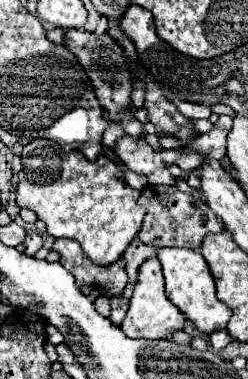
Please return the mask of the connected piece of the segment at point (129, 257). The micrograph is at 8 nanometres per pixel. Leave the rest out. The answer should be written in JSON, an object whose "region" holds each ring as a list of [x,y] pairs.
{"region":[[[138,238],[128,246],[128,250],[124,252],[124,262],[126,262],[126,274],[128,274],[128,282],[136,282],[138,278],[138,268],[144,260],[152,258],[156,254],[154,248],[148,248],[144,244],[138,242]]]}

